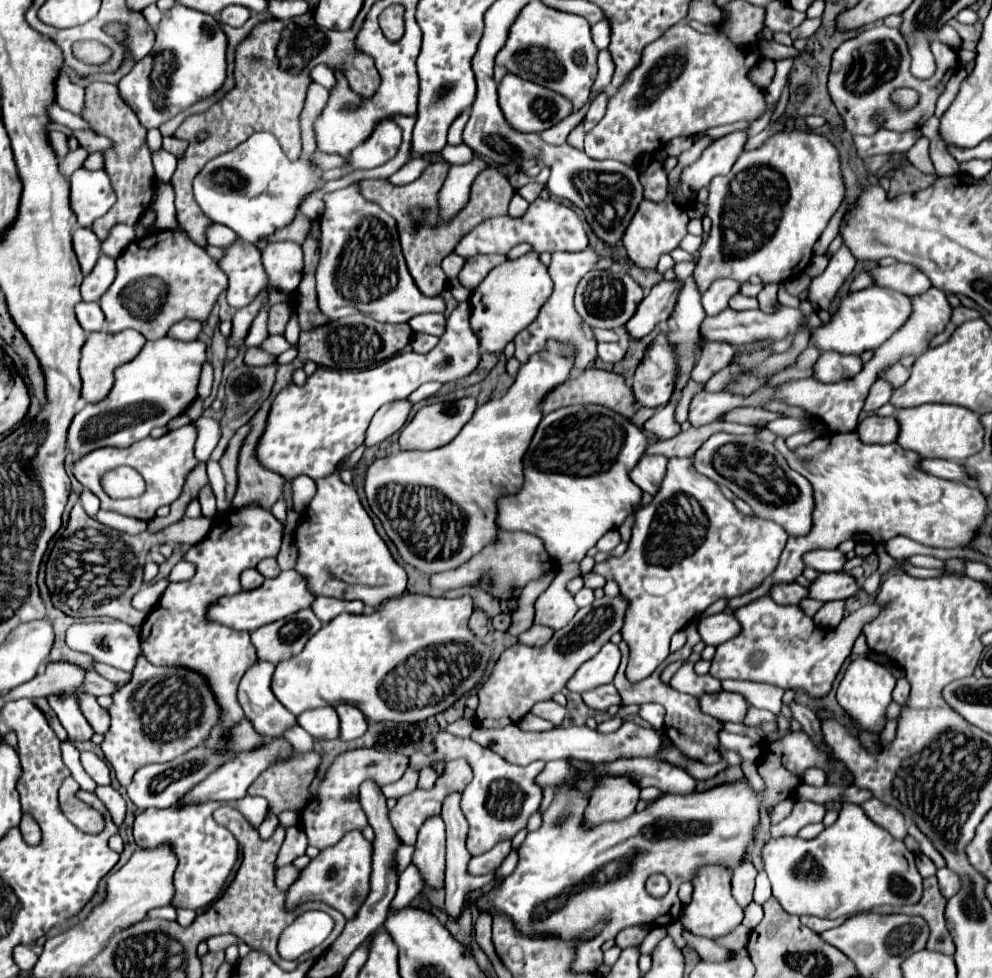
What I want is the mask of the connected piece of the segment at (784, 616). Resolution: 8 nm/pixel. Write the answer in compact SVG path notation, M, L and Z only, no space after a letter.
M769 595L759 597L753 603L733 611L737 621L741 623L741 631L733 639L717 647L717 653L711 663L711 675L717 679L747 679L747 681L771 683L775 687L781 687L783 691L793 689L793 691L803 691L811 699L823 699L831 691L831 685L843 661L849 657L853 641L859 637L863 625L871 621L877 613L879 613L879 607L873 603L867 603L859 611L845 617L841 625L837 625L835 629L823 629L823 627L817 627L813 619L807 617L797 605L777 605Z

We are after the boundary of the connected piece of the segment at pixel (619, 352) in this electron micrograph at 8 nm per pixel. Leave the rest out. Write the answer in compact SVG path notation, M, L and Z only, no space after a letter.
M623 341L599 343L597 353L599 353L599 359L605 363L619 363L627 353L627 343L623 343Z

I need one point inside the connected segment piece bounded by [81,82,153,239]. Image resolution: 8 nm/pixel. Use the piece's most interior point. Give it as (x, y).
(128, 163)

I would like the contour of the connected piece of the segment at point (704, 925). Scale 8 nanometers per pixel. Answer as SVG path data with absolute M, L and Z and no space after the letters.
M721 863L699 867L693 877L693 901L683 907L679 919L691 933L703 935L707 939L721 937L737 927L743 921L743 911L731 895L731 869Z

